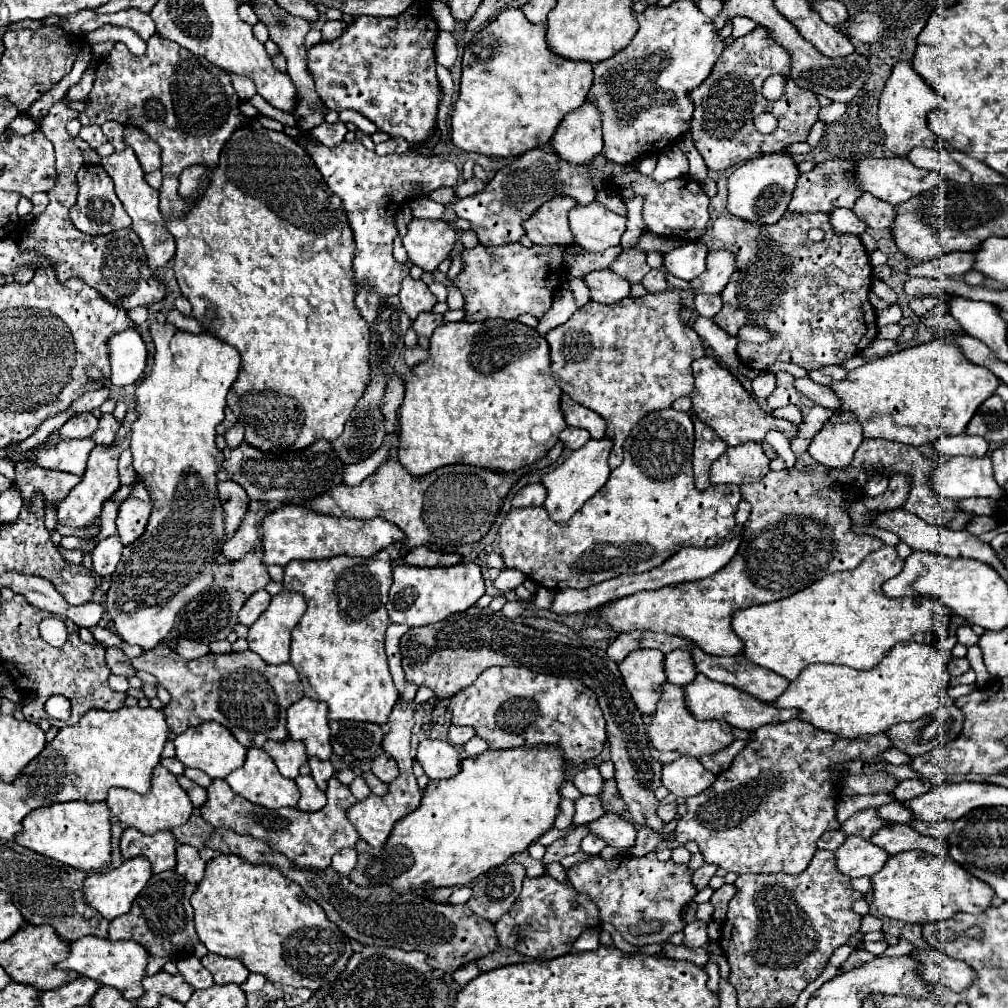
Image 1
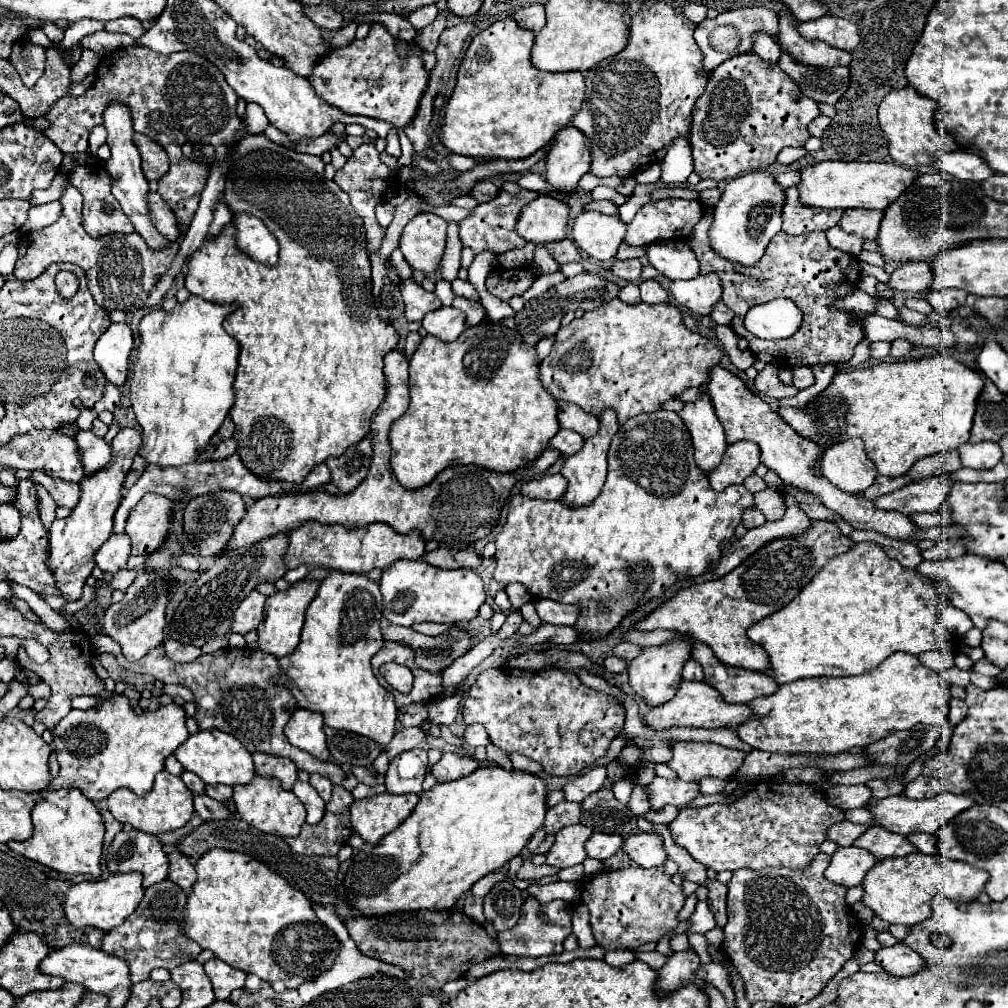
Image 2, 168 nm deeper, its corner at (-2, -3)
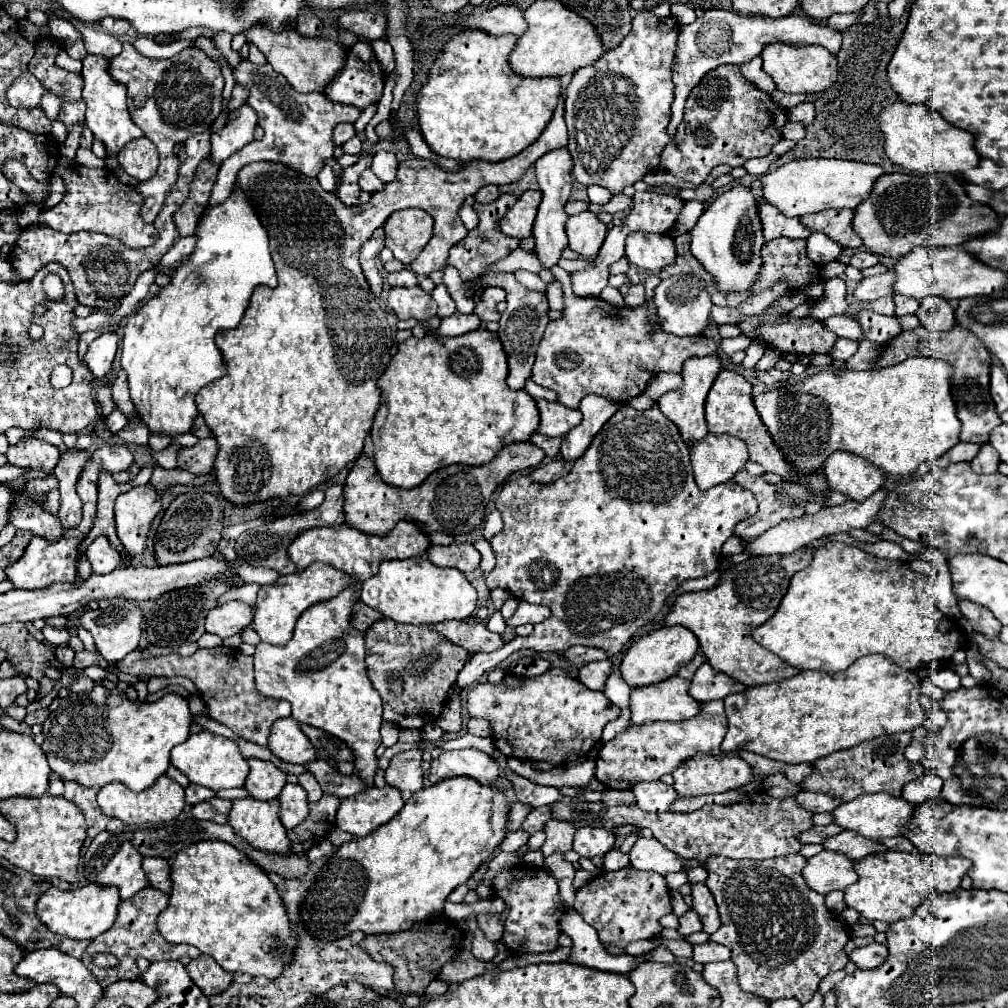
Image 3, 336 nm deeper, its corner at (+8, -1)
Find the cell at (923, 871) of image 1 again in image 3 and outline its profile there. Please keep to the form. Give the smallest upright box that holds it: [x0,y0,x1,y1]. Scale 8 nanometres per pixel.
[845,852,971,922]

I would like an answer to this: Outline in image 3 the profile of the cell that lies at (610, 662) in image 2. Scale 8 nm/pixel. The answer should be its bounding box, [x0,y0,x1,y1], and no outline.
[579,660,611,690]

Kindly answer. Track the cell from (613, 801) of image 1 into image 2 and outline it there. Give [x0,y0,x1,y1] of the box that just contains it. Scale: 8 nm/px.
[581,788,637,836]

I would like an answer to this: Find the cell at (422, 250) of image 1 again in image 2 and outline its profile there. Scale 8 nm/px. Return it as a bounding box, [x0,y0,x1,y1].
[401,214,447,272]

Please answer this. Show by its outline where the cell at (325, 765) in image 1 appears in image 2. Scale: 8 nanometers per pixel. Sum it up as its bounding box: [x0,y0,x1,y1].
[311,774,333,802]

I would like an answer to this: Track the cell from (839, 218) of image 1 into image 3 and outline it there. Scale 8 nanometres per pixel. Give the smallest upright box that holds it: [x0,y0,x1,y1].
[807,232,843,266]

